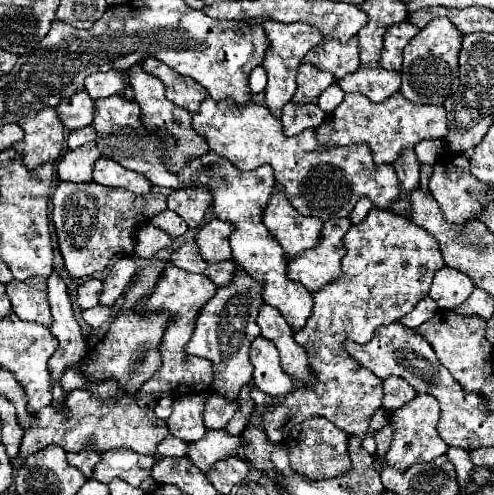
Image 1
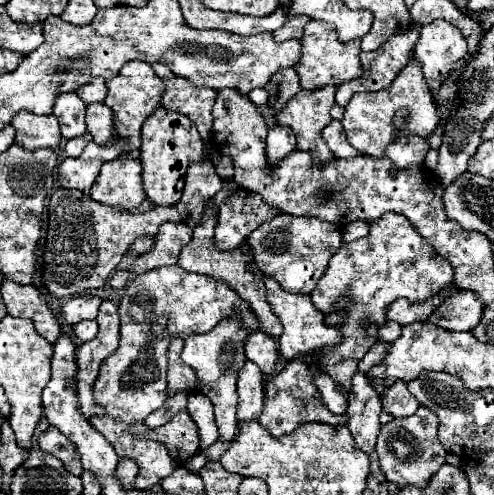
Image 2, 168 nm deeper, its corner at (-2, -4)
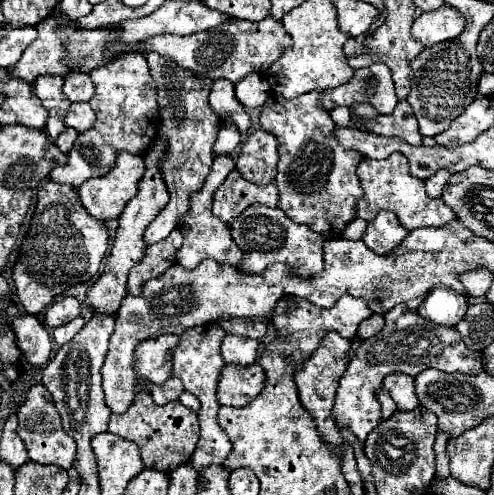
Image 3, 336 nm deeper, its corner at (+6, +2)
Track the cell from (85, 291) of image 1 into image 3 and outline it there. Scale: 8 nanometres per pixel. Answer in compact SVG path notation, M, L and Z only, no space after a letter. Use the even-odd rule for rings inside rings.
M64 297L60 301L56 301L44 315L44 323L48 327L60 327L68 321L72 321L74 317L80 315L80 303L74 297Z

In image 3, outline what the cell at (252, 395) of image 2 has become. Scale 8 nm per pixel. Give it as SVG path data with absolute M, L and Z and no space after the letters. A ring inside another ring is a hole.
M232 333L224 335L224 341L220 345L222 357L226 363L236 363L236 365L252 365L256 361L256 351L258 351L258 341L252 341L248 337L236 337Z

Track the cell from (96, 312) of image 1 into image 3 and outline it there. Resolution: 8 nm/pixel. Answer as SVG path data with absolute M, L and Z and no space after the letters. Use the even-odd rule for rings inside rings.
M76 317L74 321L70 321L70 323L54 329L54 333L52 333L52 335L54 335L54 341L56 341L58 345L64 345L64 343L68 343L82 327L84 327L84 319L82 319L82 317Z

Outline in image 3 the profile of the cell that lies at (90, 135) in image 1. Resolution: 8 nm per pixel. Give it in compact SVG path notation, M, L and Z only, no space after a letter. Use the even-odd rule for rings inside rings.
M64 129L64 133L60 133L60 137L56 139L56 145L60 147L62 153L68 153L76 137L78 137L78 131L76 129Z

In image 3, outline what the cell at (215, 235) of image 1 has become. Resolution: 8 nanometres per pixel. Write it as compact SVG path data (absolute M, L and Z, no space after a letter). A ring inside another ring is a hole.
M234 169L226 177L226 181L216 189L212 213L220 221L230 223L236 215L240 215L248 205L254 205L254 203L276 207L278 203L276 185L274 183L268 183L268 185L250 183Z

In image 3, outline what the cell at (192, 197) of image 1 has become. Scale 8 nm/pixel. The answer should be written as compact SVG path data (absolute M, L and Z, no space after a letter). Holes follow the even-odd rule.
M154 51L146 53L146 61L150 65L150 75L154 77L158 87L158 105L162 121L160 137L168 141L164 159L160 159L160 171L170 193L168 205L144 232L144 243L149 246L170 235L170 231L176 227L176 221L188 211L188 197L204 185L204 179L210 173L214 159L212 147L220 131L220 117L216 117L216 113L212 113L208 105L208 95L214 85L212 79L200 77L198 73L192 73L188 69L180 69L170 57L160 57L160 53Z

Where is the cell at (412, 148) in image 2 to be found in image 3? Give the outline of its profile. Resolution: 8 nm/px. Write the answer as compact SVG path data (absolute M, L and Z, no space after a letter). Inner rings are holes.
M406 99L398 101L396 109L390 115L376 117L376 121L372 121L372 129L368 131L376 135L384 135L384 137L400 137L408 145L422 143L422 135L418 133L418 121Z

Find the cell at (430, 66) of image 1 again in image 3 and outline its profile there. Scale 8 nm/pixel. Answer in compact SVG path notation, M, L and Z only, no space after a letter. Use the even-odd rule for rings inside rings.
M442 5L436 11L422 13L412 25L412 35L424 47L430 47L458 37L464 31L464 25L466 25L466 19L458 9L450 5Z

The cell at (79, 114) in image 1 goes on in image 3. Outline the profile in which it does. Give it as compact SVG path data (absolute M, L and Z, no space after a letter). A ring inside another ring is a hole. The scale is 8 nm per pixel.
M44 75L36 77L32 91L34 95L42 101L44 109L48 111L48 121L46 121L46 133L50 139L56 139L66 127L64 127L64 113L70 107L70 101L62 93L64 77L56 75Z

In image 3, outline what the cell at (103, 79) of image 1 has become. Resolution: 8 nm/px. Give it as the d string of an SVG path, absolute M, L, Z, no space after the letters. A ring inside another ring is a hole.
M72 73L64 81L64 95L70 101L90 101L90 97L94 95L94 85L88 75Z

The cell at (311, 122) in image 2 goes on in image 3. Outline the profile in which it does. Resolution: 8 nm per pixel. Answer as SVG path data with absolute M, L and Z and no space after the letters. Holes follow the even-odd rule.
M320 91L306 93L290 101L272 93L262 105L260 127L278 139L278 207L294 223L306 223L324 239L336 239L342 235L344 225L358 217L356 203L362 197L362 189L356 169L366 157L354 149L344 149L332 137L332 129L336 129L336 125L330 115L318 107L318 101Z

